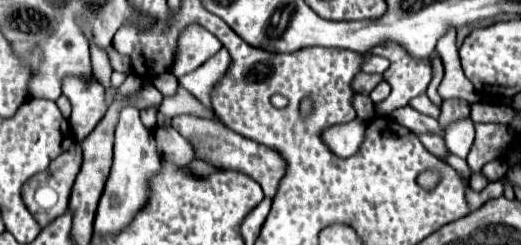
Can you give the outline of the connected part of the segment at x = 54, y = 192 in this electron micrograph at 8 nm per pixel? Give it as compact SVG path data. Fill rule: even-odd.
M75 144L71 150L63 152L61 156L57 156L47 172L41 172L37 176L33 176L25 188L23 188L23 200L27 204L27 208L31 210L31 214L35 216L35 220L41 226L47 226L49 222L53 222L59 214L63 214L63 210L67 210L69 206L69 196L71 196L71 188L75 182L75 176L79 174L81 168L81 150L79 144Z

